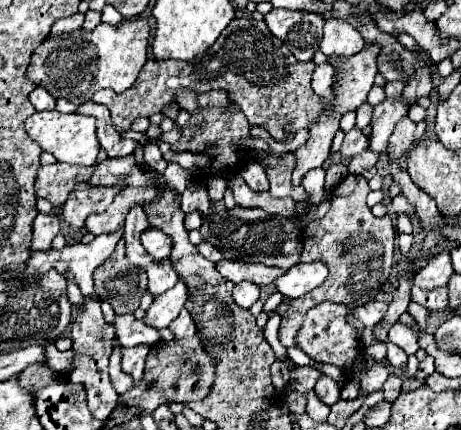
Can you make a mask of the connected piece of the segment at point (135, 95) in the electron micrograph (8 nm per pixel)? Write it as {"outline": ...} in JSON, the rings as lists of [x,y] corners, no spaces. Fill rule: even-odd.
{"outline":[[[234,18],[214,46],[206,50],[200,62],[150,58],[130,90],[122,94],[100,90],[92,96],[92,102],[104,104],[112,114],[112,124],[118,132],[122,132],[128,130],[138,116],[160,112],[182,88],[192,88],[198,92],[228,90],[240,110],[246,114],[250,126],[266,128],[274,140],[288,142],[286,126],[298,132],[320,116],[320,96],[316,96],[310,86],[312,72],[314,62],[298,62],[288,50],[282,50],[280,40],[272,36],[264,20],[258,22],[254,18]]]}

